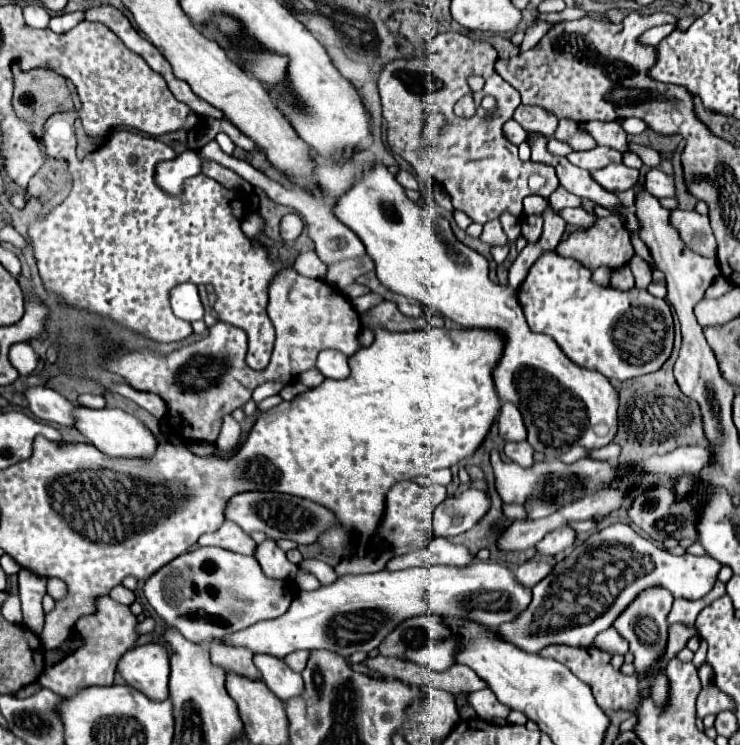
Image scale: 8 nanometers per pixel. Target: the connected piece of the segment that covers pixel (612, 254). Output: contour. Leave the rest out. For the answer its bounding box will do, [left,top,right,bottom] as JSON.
[556,215,634,269]

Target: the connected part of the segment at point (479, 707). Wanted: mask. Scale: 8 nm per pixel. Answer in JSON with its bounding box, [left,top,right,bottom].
[468,689,512,721]

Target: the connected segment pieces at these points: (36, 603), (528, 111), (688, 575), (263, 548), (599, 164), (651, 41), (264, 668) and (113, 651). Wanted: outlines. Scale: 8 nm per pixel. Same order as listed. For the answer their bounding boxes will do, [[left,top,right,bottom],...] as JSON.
[[18,569,46,607],[512,105,558,137],[498,523,722,653],[254,539,298,579],[568,147,622,171],[638,24,674,47],[254,653,302,701],[38,595,138,697]]

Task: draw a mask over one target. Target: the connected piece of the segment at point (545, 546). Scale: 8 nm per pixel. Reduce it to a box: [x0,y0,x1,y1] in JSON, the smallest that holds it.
[536,525,576,557]

